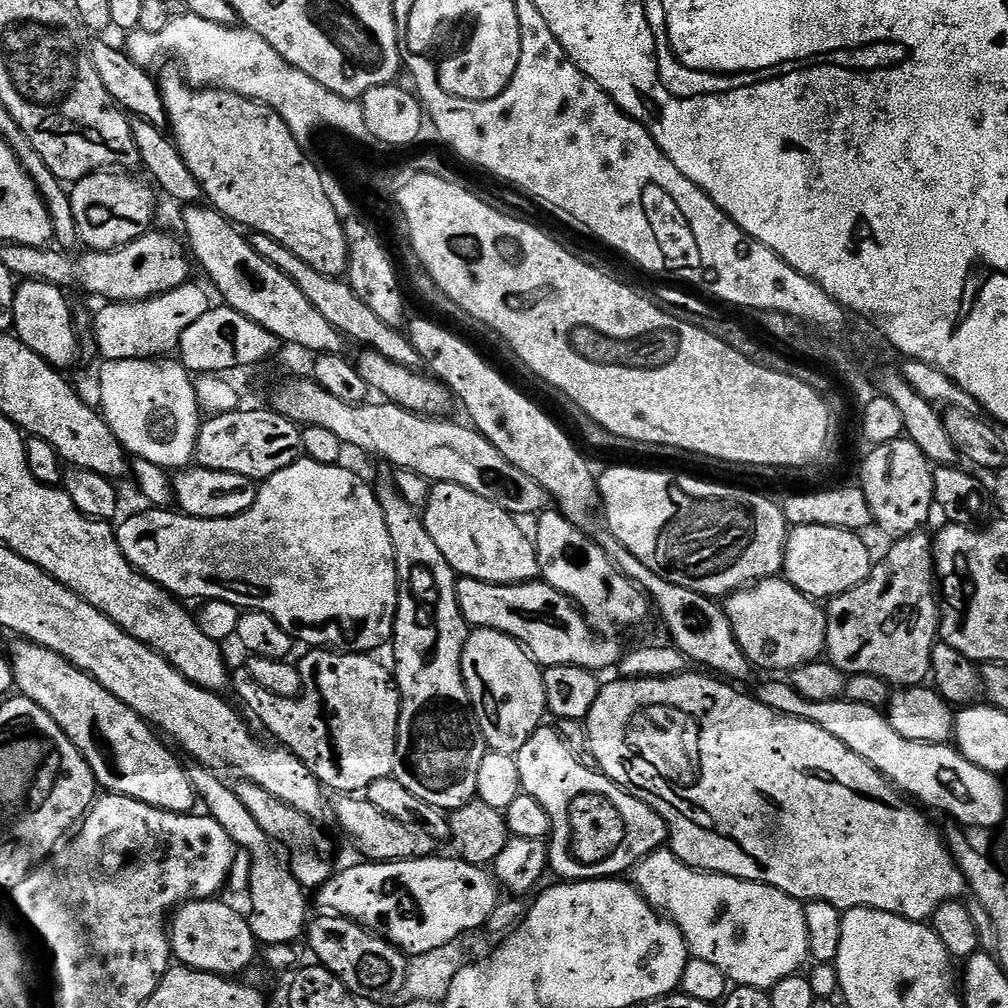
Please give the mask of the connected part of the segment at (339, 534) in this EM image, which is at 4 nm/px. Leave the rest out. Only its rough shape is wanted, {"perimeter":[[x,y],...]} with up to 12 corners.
{"perimeter":[[296,460],[230,518],[149,507],[122,554],[181,601],[372,654],[400,584],[373,485]]}

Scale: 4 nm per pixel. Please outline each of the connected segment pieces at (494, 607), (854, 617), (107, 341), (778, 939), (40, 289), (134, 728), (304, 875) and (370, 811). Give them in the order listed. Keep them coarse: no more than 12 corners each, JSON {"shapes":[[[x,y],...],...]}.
{"shapes":[[[457,579],[462,618],[514,638],[540,665],[599,673],[621,661],[543,579]],[[899,537],[826,604],[827,659],[920,686],[940,609],[934,540]],[[189,282],[108,302],[94,320],[103,361],[173,353],[212,301]],[[671,850],[636,887],[689,953],[771,990],[809,963],[804,904]],[[25,280],[12,328],[34,354],[69,370],[80,340],[65,289]],[[20,638],[37,700],[101,789],[192,812],[189,769],[153,725],[62,654]],[[249,780],[235,785],[254,822],[288,849],[303,888],[334,875],[313,817]],[[344,794],[336,820],[372,862],[435,856],[438,842]]]}

